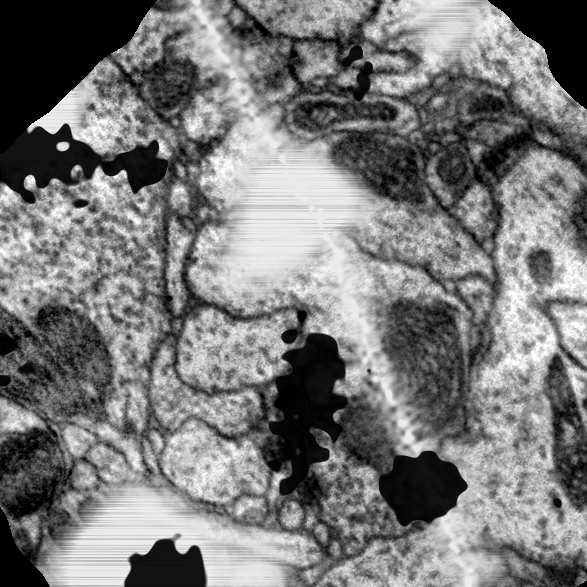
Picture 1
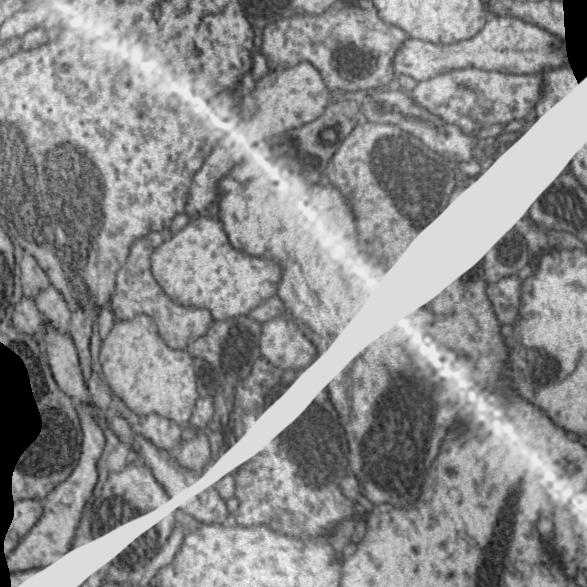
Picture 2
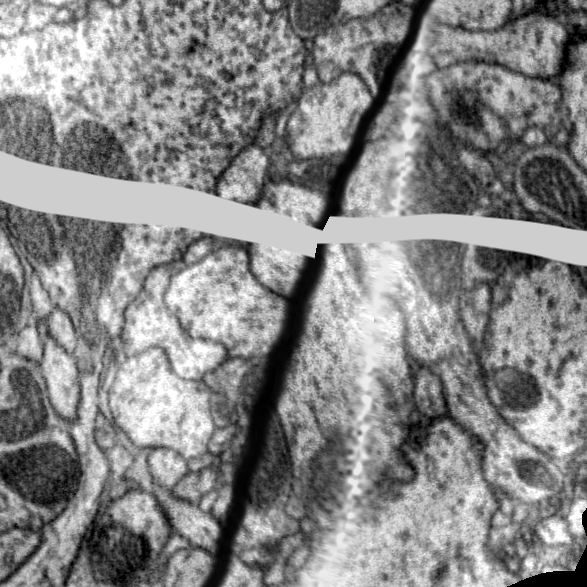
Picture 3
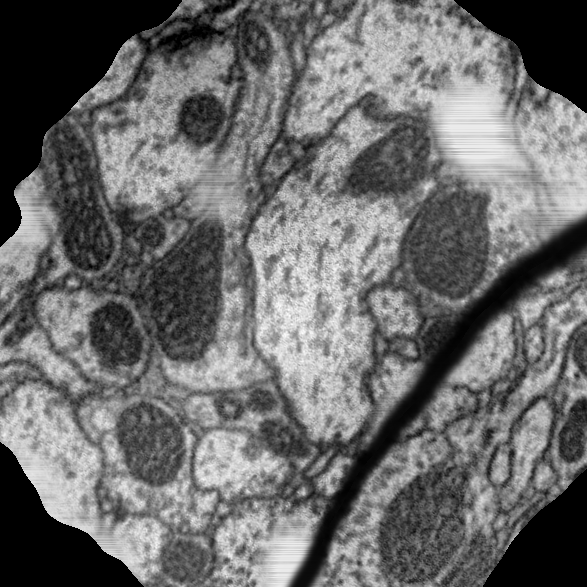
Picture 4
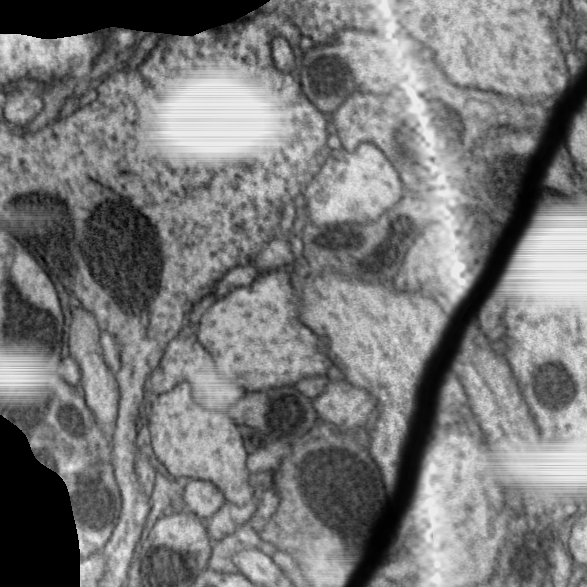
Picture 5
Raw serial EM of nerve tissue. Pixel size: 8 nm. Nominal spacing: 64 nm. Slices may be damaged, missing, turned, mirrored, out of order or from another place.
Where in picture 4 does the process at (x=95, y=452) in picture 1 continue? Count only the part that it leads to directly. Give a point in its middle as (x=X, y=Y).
(x=498, y=469)

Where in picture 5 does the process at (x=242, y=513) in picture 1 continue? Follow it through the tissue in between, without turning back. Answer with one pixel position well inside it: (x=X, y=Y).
(x=202, y=498)

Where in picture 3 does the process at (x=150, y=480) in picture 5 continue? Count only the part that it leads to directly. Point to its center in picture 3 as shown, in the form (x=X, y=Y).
(x=105, y=434)

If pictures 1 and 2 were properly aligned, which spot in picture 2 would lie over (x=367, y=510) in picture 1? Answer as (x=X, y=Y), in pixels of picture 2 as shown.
(x=275, y=494)

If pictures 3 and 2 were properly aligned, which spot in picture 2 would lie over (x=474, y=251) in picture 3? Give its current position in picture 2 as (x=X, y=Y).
(x=496, y=253)

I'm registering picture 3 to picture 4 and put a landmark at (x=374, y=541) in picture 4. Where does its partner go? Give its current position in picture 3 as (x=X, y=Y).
(x=124, y=139)

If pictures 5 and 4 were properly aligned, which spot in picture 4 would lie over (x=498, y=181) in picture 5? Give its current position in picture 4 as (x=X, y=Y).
(x=133, y=354)

